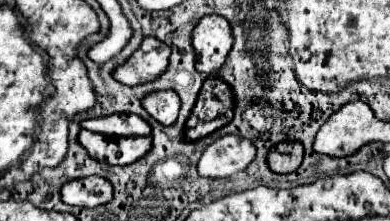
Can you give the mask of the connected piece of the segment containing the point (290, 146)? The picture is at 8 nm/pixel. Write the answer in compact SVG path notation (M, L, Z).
M281 142L269 150L269 168L277 174L295 172L303 162L303 146L299 142Z

